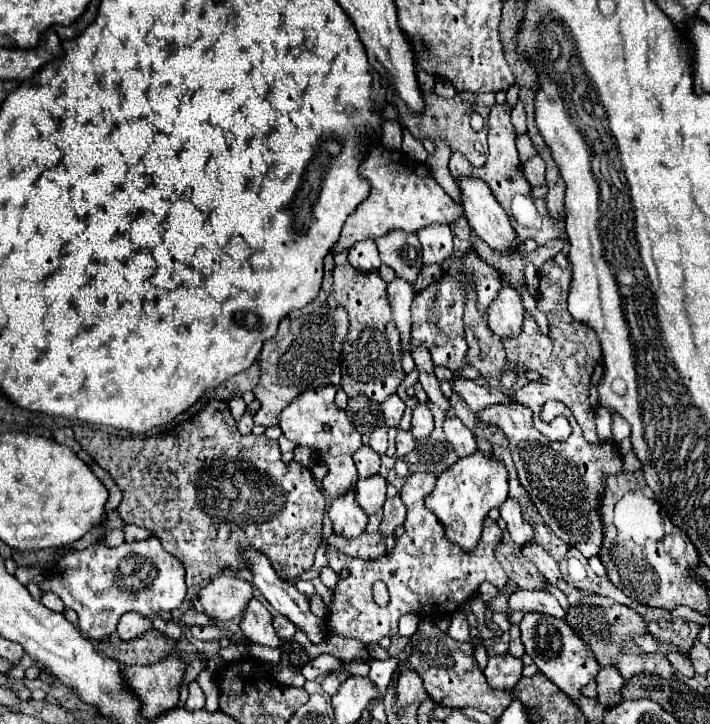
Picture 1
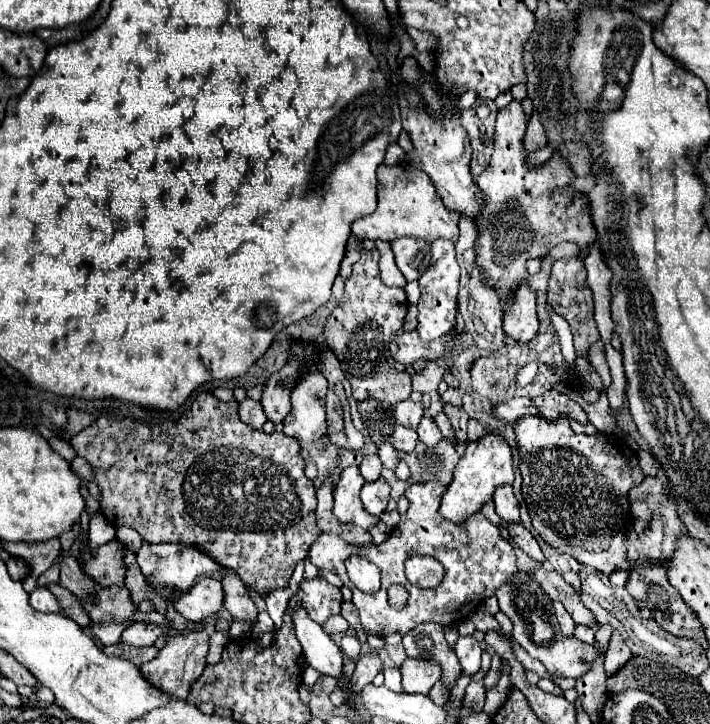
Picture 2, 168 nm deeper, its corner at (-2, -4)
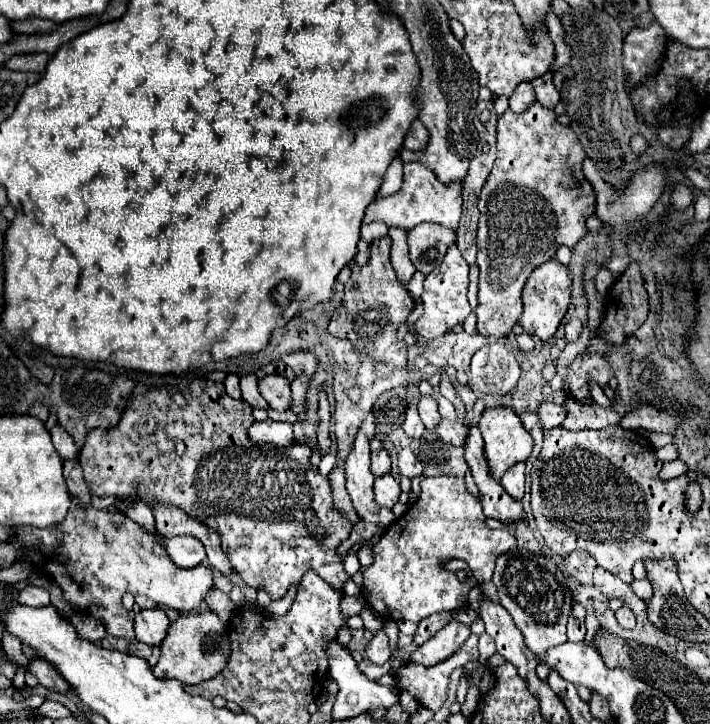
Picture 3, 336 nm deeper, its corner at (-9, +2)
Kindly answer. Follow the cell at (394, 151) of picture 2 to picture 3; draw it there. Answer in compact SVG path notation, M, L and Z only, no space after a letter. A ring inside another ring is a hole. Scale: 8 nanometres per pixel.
M396 156L396 158L392 160L392 164L388 166L388 172L386 172L386 176L384 176L384 182L382 182L382 188L380 188L378 196L388 196L388 194L394 194L394 192L398 192L398 190L402 188L402 180L404 180L402 166L404 166L402 158Z

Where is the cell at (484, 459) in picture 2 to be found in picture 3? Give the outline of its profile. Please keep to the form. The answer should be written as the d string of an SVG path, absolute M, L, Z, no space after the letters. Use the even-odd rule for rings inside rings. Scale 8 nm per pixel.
M486 408L478 428L484 438L484 454L490 476L500 480L502 474L532 452L532 436L524 430L512 408Z

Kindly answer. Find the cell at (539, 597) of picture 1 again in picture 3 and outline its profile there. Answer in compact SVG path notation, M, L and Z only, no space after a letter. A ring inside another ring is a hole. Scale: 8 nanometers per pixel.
M570 614L570 618L568 618L568 640L570 640L570 642L582 642L584 634L586 634L584 622Z

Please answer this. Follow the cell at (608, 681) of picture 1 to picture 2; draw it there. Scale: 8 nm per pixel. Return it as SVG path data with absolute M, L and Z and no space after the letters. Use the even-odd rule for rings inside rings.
M613 632L609 648L605 652L605 672L607 672L607 676L613 676L621 666L627 664L629 658L631 658L631 650L629 650L625 638L619 632Z

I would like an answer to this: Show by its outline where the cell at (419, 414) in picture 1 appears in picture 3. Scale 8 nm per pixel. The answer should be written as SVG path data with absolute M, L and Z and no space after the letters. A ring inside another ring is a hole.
M440 420L434 432L438 434L440 440L444 440L452 446L462 446L466 442L466 426L460 420L456 420L456 422Z

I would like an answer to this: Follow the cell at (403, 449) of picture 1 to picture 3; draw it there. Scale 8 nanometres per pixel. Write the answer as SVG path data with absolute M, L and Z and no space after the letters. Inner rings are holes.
M416 392L416 396L412 398L412 402L410 402L410 406L408 406L408 410L406 410L406 418L404 418L404 422L402 422L402 428L404 428L404 432L410 436L410 438L420 438L422 434L424 434L424 424L422 424L422 420L420 420L420 416L418 416L418 410L416 410L416 400L418 400L418 392Z

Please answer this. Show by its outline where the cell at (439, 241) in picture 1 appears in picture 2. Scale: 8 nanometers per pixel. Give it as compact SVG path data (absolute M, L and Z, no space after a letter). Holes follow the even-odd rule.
M439 238L431 244L431 266L429 270L419 278L421 286L421 300L417 304L419 308L419 324L417 334L421 340L437 340L445 336L449 330L455 328L455 316L457 316L457 290L459 290L459 264L455 260L455 248L451 242Z

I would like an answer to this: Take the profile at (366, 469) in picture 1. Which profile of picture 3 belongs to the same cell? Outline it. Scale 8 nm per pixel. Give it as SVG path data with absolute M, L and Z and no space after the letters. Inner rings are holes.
M384 448L372 452L372 472L374 476L384 476L390 472L390 454Z

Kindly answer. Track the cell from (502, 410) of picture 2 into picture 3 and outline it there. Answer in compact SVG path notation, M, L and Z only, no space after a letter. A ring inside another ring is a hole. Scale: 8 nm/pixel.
M540 402L538 410L536 410L536 416L538 416L538 422L544 430L550 430L554 426L560 426L564 422L564 416L566 416L566 408L564 406L558 406L554 402Z

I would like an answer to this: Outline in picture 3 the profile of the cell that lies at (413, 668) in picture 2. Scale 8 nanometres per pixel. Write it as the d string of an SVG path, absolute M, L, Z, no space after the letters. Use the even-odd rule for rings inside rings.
M452 620L446 628L442 628L442 632L438 632L438 636L428 640L424 646L418 646L410 654L410 662L422 666L436 666L442 660L450 658L466 642L468 636L470 636L470 628Z

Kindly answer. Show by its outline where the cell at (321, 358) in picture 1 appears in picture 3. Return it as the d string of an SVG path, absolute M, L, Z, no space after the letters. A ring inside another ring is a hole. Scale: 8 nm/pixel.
M280 374L266 376L260 380L258 388L260 388L260 394L266 398L266 402L270 404L272 410L284 412L290 408L292 390L290 390L290 382L284 376L280 376Z

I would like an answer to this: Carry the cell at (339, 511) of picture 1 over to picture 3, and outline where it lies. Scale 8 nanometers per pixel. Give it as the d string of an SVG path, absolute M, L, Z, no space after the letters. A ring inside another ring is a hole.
M360 430L356 434L352 452L346 458L346 490L358 516L364 522L388 528L396 520L396 516L392 510L376 506L372 484L374 474L370 470L370 446L366 434Z

